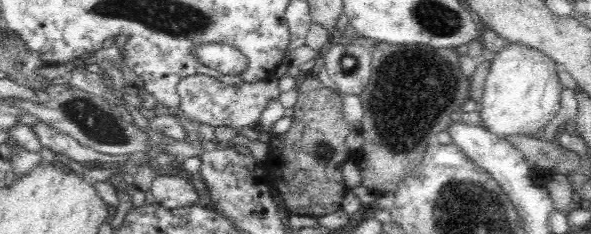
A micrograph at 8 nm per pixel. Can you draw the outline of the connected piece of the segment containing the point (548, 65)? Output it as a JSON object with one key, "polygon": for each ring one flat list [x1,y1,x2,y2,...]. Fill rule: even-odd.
{"polygon":[[520,44,504,46,491,61,485,82,479,116,484,128,505,138,506,135,537,135,553,120,561,106,563,85,558,79,558,64,535,48]]}

